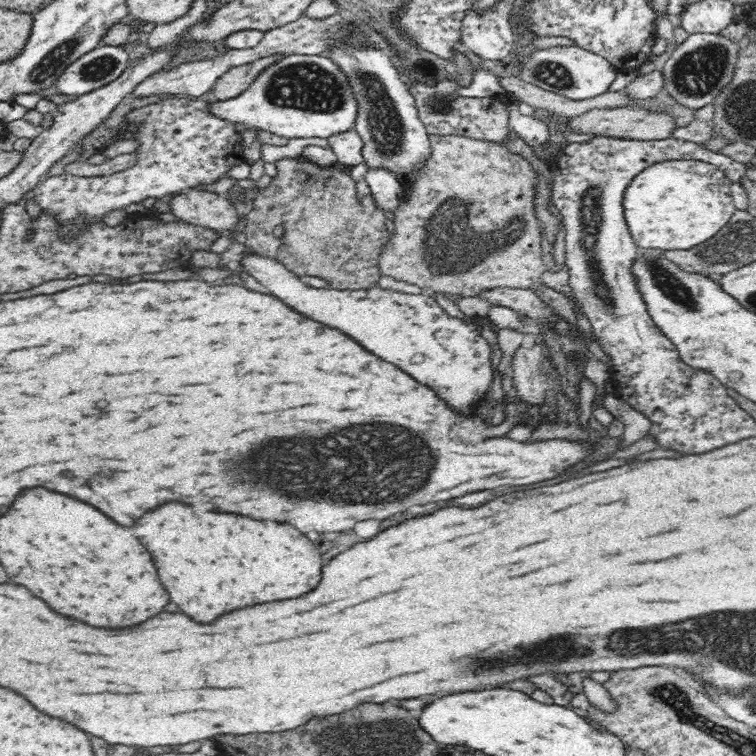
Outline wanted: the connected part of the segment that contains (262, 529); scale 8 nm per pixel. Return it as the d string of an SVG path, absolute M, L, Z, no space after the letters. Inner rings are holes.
M166 502L138 518L132 528L134 536L142 540L150 560L156 568L160 584L170 594L170 602L180 606L180 610L198 622L210 622L222 612L252 606L258 602L296 598L310 592L316 582L320 582L322 554L314 544L300 534L294 526L286 522L272 520L252 520L250 516L232 512L202 512L186 502Z

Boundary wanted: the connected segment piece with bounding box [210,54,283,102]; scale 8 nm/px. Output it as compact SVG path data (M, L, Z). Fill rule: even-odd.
M276 54L276 56L264 57L250 64L228 69L216 79L214 86L210 90L212 96L220 102L240 96L262 69L269 67L274 61L282 57L283 54Z

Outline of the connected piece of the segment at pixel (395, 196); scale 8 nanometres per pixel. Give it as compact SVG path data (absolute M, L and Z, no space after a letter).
M369 168L364 179L371 188L375 206L392 211L397 208L404 192L401 191L402 185L396 173L388 168Z

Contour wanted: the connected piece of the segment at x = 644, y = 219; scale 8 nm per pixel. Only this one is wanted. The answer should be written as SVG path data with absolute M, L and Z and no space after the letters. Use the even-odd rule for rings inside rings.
M668 160L653 164L647 170L638 174L630 182L623 199L624 214L627 225L630 226L632 238L642 249L688 250L702 244L723 226L732 222L737 208L733 203L731 186L733 183L716 165L701 160Z

